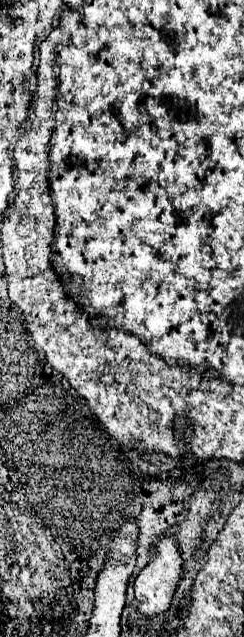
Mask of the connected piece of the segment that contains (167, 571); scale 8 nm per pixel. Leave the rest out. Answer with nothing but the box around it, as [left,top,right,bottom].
[133,534,181,618]

